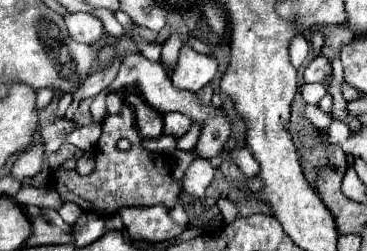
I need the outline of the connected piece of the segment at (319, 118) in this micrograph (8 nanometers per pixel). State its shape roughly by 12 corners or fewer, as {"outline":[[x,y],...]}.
{"outline":[[307,105],[304,114],[317,129],[333,121],[317,105]]}

